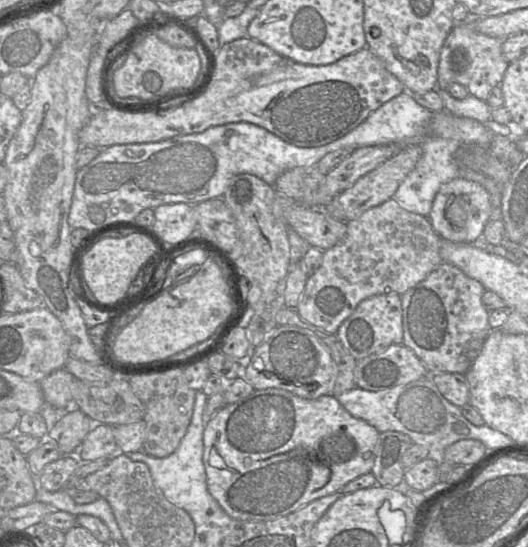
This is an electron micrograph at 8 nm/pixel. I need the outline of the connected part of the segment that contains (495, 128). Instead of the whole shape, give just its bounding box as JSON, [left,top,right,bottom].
[436,89,511,135]

